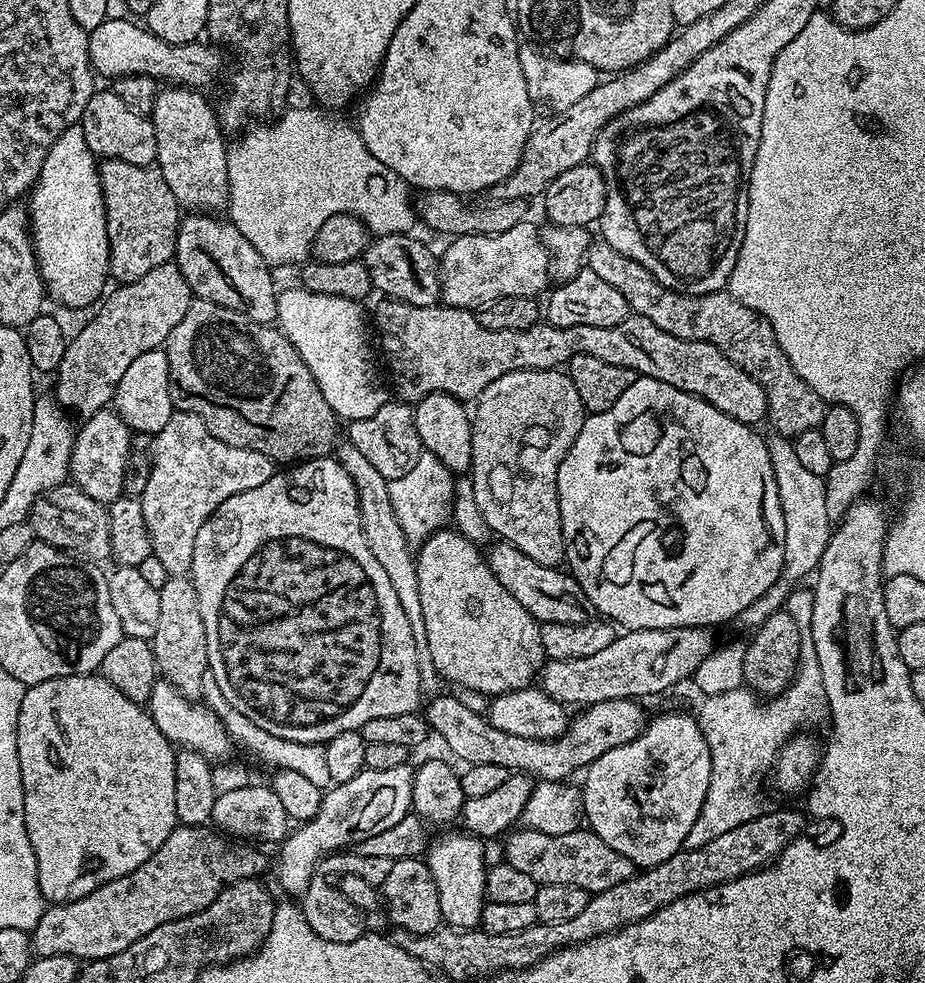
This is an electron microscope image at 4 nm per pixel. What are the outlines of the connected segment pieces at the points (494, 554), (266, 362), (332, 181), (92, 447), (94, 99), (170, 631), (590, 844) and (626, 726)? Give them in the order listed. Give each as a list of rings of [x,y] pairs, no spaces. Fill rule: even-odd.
[[[508,540],[496,542],[489,552],[486,552],[486,559],[494,578],[526,606],[526,610],[534,619],[541,624],[584,624],[587,620],[593,619],[594,609],[582,586],[567,571],[560,568],[542,566],[542,562],[534,562],[534,558],[526,558],[518,546],[514,546]]]
[[[193,299],[186,318],[174,326],[163,350],[170,366],[173,409],[201,416],[214,438],[230,446],[258,450],[258,454],[266,454],[277,462],[303,462],[333,451],[338,425],[336,411],[322,398],[314,374],[310,374],[306,362],[302,362],[298,350],[279,327],[247,320],[244,313],[209,300]]]
[[[289,107],[271,122],[257,123],[260,124],[257,128],[249,127],[249,132],[228,150],[227,215],[270,266],[299,265],[307,261],[322,222],[334,214],[349,212],[364,221],[369,233],[376,236],[411,233],[412,223],[418,220],[409,184],[394,174],[394,170],[382,166],[382,162],[366,150],[359,132],[351,123],[343,124],[332,117],[335,115],[316,108]]]
[[[111,407],[98,410],[94,415],[87,417],[79,425],[76,432],[76,441],[70,454],[71,483],[76,484],[90,498],[97,500],[99,504],[110,505],[119,496],[125,495],[124,475],[128,472],[128,451],[132,448],[133,433],[118,413]]]
[[[111,90],[93,92],[90,102],[79,122],[80,129],[86,134],[86,142],[97,158],[134,162],[134,166],[151,165],[156,158],[158,142],[154,138],[154,126],[146,116],[134,114],[130,106],[118,99]]]
[[[169,576],[159,590],[158,630],[154,630],[154,638],[150,641],[157,671],[188,700],[199,701],[202,698],[202,678],[208,671],[209,654],[198,594],[188,576]]]
[[[520,826],[511,831],[504,842],[503,859],[506,863],[514,866],[514,870],[525,872],[539,885],[582,886],[582,890],[595,894],[610,890],[610,886],[618,886],[618,882],[626,882],[634,874],[630,858],[618,854],[614,846],[606,846],[606,842],[602,842],[602,838],[598,838],[598,834],[591,830],[542,834],[533,828]]]
[[[436,694],[428,700],[426,719],[429,729],[444,739],[444,744],[465,765],[502,766],[516,774],[527,774],[537,781],[564,782],[571,772],[579,773],[587,769],[602,754],[618,746],[634,742],[644,732],[646,715],[643,703],[636,700],[611,700],[587,705],[577,716],[571,717],[570,723],[562,735],[553,740],[535,740],[518,738],[518,734],[506,734],[498,730],[483,715],[479,716],[476,708],[458,702],[450,694]]]

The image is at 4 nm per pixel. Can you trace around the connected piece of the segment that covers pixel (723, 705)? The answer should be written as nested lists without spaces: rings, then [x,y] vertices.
[[[804,626],[800,630],[800,660],[796,669],[796,676],[790,684],[776,697],[762,701],[757,693],[746,686],[728,690],[723,694],[710,695],[702,700],[700,710],[696,717],[700,728],[707,740],[707,746],[711,752],[711,776],[710,786],[707,787],[706,798],[703,800],[702,810],[690,828],[690,834],[684,839],[685,851],[700,849],[712,842],[721,834],[726,834],[735,826],[744,822],[752,821],[760,816],[767,807],[762,793],[756,791],[757,782],[762,776],[775,767],[776,759],[788,739],[797,735],[803,728],[802,725],[824,725],[831,719],[829,699],[826,698],[825,682],[822,679],[822,668],[818,663],[818,654],[814,646],[814,634],[811,627]]]

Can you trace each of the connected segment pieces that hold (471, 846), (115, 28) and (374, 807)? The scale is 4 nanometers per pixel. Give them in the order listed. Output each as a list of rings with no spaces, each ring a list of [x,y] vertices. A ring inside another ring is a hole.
[[[457,830],[444,832],[433,839],[426,849],[426,863],[430,874],[434,874],[434,882],[438,886],[440,899],[440,915],[443,923],[449,928],[472,930],[484,917],[484,906],[488,890],[486,878],[489,865],[484,864],[485,841],[471,832]]]
[[[109,18],[102,22],[91,32],[88,38],[90,50],[90,62],[93,69],[101,77],[115,78],[117,76],[129,76],[130,74],[142,74],[154,78],[157,82],[167,82],[172,86],[181,88],[203,89],[203,84],[208,84],[220,72],[224,60],[221,49],[208,42],[194,44],[167,44],[162,42],[147,27],[140,28],[131,19],[115,20]]]
[[[408,764],[394,766],[394,770],[370,770],[365,768],[350,782],[342,782],[324,792],[324,801],[314,814],[314,818],[303,821],[299,826],[293,827],[288,835],[280,841],[276,860],[274,856],[274,872],[276,868],[276,880],[280,883],[280,888],[284,892],[289,892],[289,897],[300,898],[307,890],[308,883],[317,871],[316,863],[320,860],[323,852],[329,854],[337,850],[348,850],[363,839],[370,838],[371,835],[381,834],[384,830],[390,830],[392,826],[397,825],[404,816],[407,816],[412,806],[412,778],[414,772]]]

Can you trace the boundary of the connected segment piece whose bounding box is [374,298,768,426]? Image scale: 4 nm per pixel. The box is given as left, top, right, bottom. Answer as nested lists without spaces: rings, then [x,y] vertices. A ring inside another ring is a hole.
[[[381,299],[381,304],[376,308],[376,324],[374,320],[374,328],[380,331],[380,344],[378,340],[378,348],[384,351],[384,356],[388,359],[388,372],[392,375],[392,384],[396,387],[395,395],[405,402],[415,402],[426,398],[435,392],[445,392],[451,396],[455,396],[457,400],[465,402],[475,401],[477,396],[482,394],[482,390],[486,390],[486,386],[490,386],[490,382],[494,382],[494,378],[502,378],[502,374],[510,374],[511,372],[521,372],[524,368],[551,368],[559,369],[561,366],[567,365],[578,354],[590,354],[594,358],[602,358],[602,362],[610,362],[614,366],[626,366],[630,370],[634,370],[637,376],[645,376],[646,378],[658,378],[658,382],[666,382],[670,386],[674,386],[683,392],[689,392],[695,396],[700,396],[710,406],[714,406],[718,410],[722,410],[722,414],[732,416],[738,422],[749,426],[759,425],[759,420],[763,421],[768,415],[768,403],[766,402],[766,390],[758,382],[754,382],[754,378],[750,378],[750,374],[746,374],[746,370],[742,370],[738,366],[734,366],[734,362],[730,362],[730,358],[726,358],[726,354],[722,354],[722,350],[718,350],[718,346],[707,344],[706,342],[694,342],[686,338],[674,338],[674,334],[666,334],[666,330],[654,326],[654,322],[650,322],[650,318],[642,318],[635,314],[629,314],[622,322],[618,322],[618,326],[611,328],[610,326],[554,326],[547,322],[541,322],[530,326],[530,330],[486,330],[486,326],[482,326],[482,322],[478,322],[475,311],[467,308],[449,308],[447,306],[410,306],[401,300]]]

